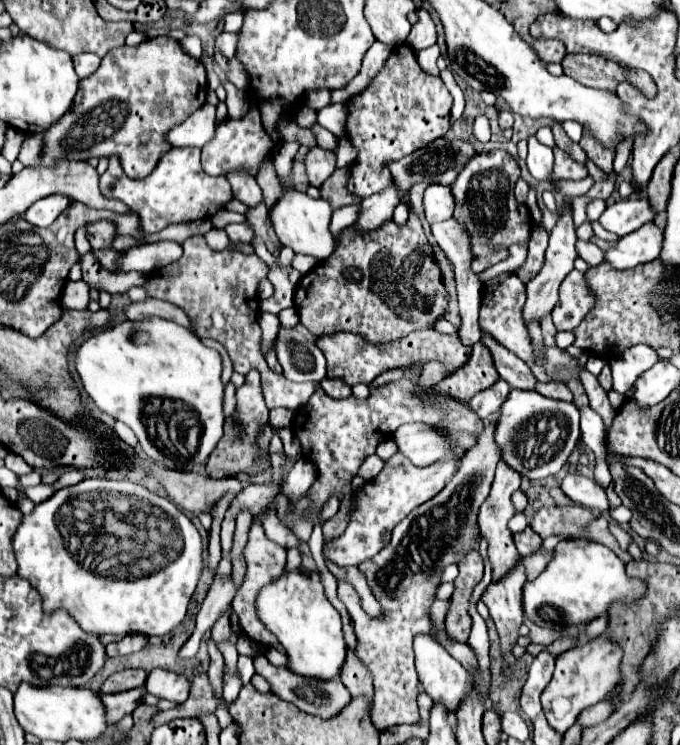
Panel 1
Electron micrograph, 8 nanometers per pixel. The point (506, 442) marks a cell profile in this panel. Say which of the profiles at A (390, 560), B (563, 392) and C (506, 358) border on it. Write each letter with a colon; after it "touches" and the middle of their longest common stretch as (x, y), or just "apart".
A: touches (495, 441)
B: touches (551, 398)
C: touches (522, 388)

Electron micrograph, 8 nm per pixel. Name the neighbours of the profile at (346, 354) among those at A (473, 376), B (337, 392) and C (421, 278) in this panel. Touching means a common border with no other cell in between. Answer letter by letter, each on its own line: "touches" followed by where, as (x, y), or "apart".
A: touches (464, 362)
B: touches (341, 378)
C: touches (374, 342)

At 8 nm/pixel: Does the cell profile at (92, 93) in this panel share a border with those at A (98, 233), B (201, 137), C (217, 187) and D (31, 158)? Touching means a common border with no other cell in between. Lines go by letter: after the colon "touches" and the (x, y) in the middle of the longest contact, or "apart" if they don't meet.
A: apart
B: touches (179, 123)
C: touches (137, 178)
D: touches (41, 150)

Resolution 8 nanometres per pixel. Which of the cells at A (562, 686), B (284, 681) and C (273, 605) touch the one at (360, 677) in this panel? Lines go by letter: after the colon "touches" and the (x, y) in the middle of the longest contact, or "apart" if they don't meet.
A: apart
B: touches (346, 687)
C: touches (342, 664)

